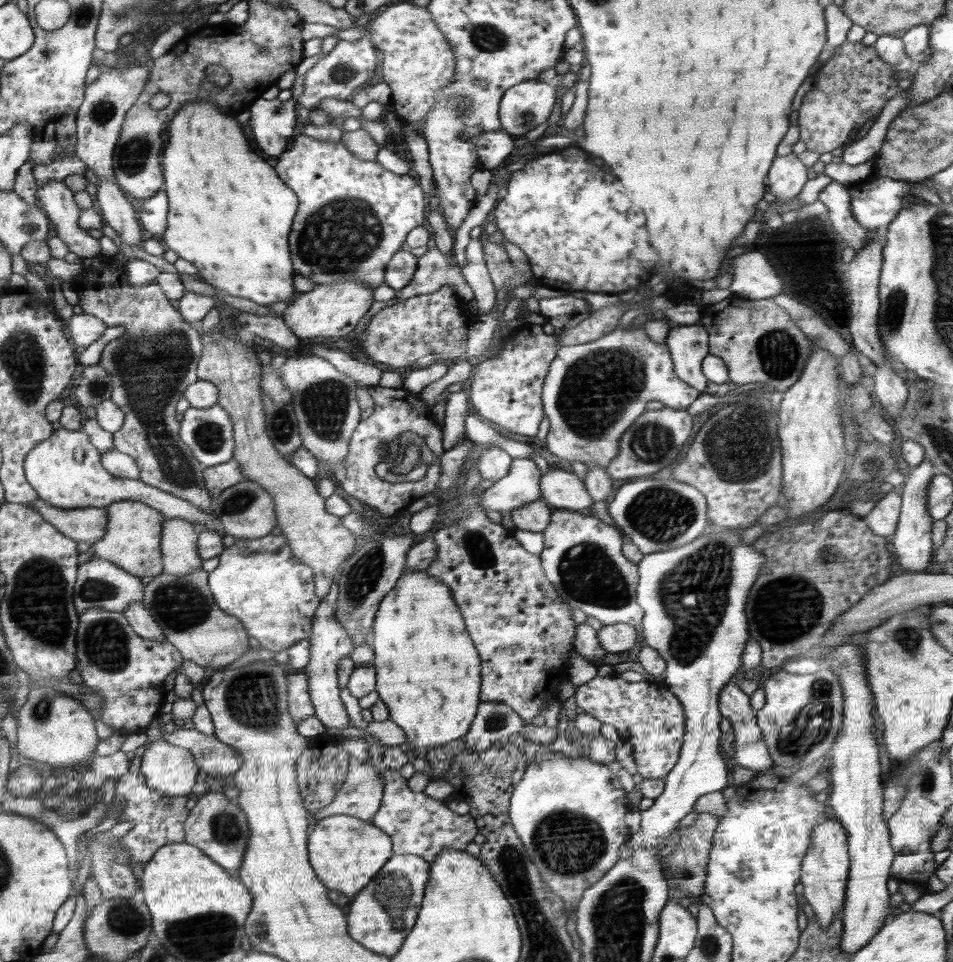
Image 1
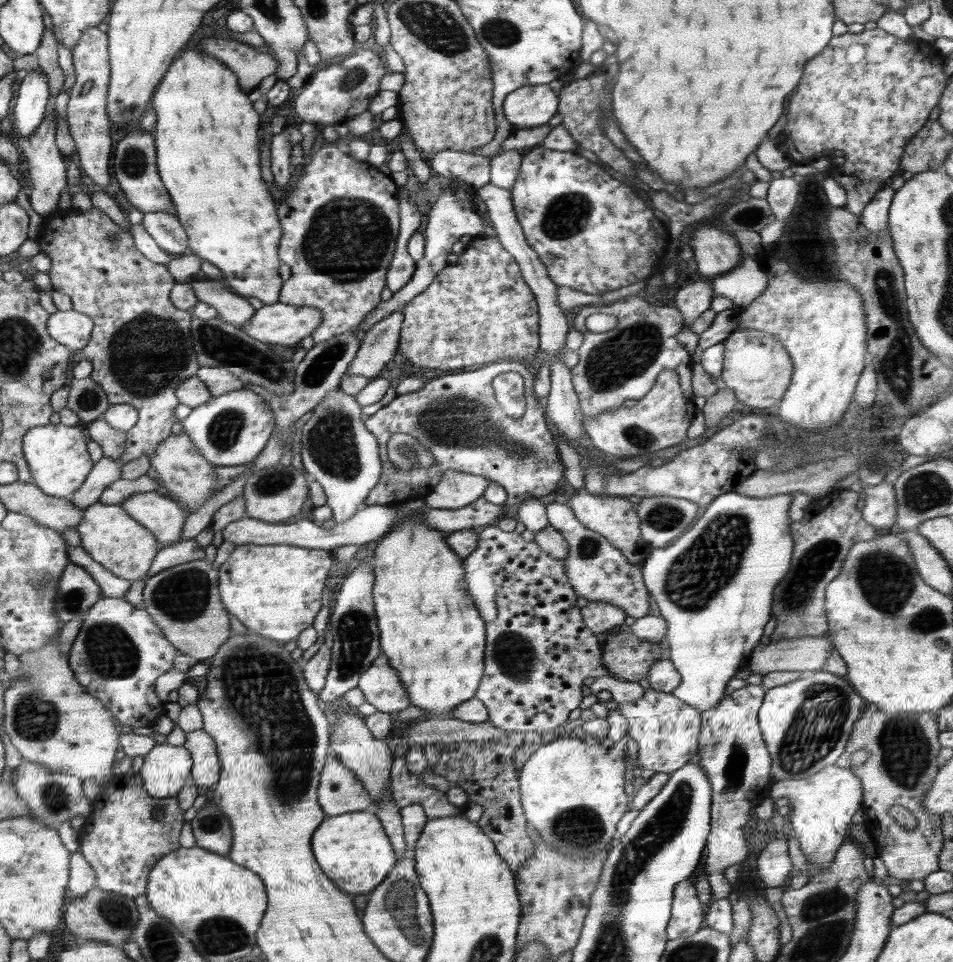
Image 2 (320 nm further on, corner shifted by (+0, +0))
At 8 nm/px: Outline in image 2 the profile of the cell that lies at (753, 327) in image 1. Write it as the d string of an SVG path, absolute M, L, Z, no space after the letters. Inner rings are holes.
M738 328L722 344L724 344L724 364L721 377L726 388L732 390L736 398L746 407L778 406L790 386L793 375L790 355L780 340L770 332Z

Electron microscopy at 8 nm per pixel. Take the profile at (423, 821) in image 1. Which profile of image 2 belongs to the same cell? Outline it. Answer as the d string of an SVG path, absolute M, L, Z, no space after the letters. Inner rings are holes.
M394 758L391 786L393 801L400 808L421 804L426 809L428 819L462 815L460 807L448 800L448 791L442 792L440 788L423 783L422 775L410 771L405 758Z

